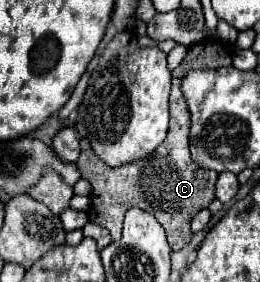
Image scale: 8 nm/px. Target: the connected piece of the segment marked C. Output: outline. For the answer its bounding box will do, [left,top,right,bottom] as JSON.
[80,40,230,252]

